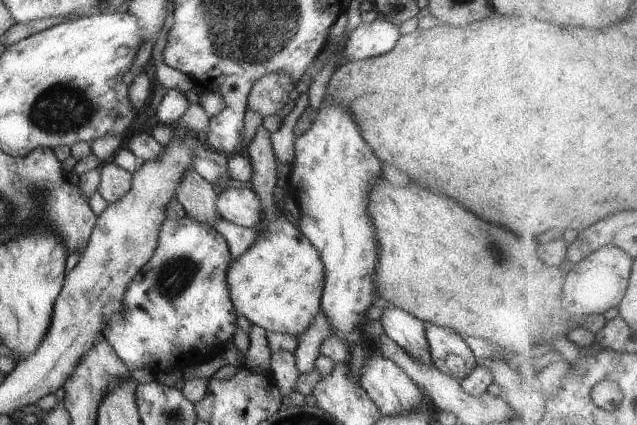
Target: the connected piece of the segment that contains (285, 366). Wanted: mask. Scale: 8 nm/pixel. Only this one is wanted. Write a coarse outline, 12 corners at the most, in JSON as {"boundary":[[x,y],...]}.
{"boundary":[[272,353],[270,371],[282,399],[297,390],[303,377],[295,354]]}

